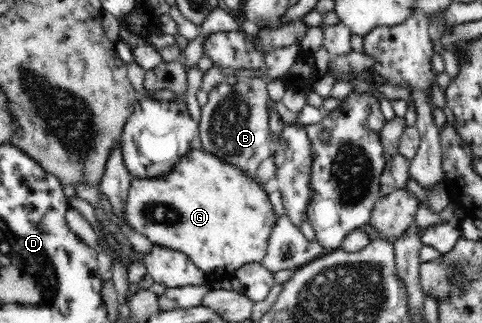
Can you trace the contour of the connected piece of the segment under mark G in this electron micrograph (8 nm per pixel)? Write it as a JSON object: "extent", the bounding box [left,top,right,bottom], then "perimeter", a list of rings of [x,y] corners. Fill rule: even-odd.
{"extent":[126,149,277,280],"perimeter":[[[192,149],[178,161],[178,165],[174,165],[174,169],[171,170],[166,177],[136,177],[131,179],[131,187],[129,188],[126,201],[127,224],[136,232],[140,233],[140,235],[144,235],[144,237],[150,239],[153,244],[183,253],[192,263],[195,263],[203,272],[206,272],[211,280],[230,279],[235,269],[241,268],[244,264],[253,264],[263,260],[267,252],[270,233],[272,233],[277,223],[276,212],[274,212],[270,198],[268,198],[269,193],[264,190],[264,187],[256,178],[256,176],[244,172],[244,170],[238,168],[238,166],[225,162],[220,159],[219,156],[206,153],[202,149]]]}

